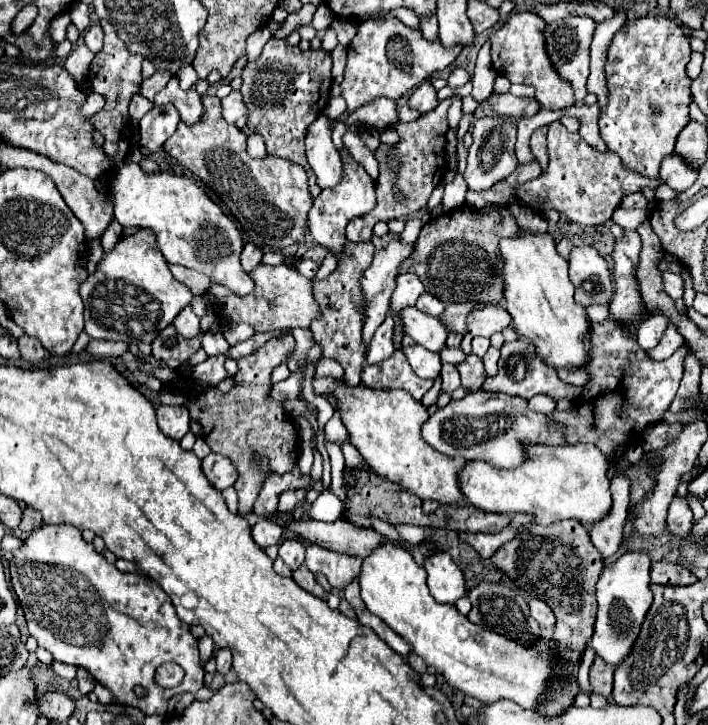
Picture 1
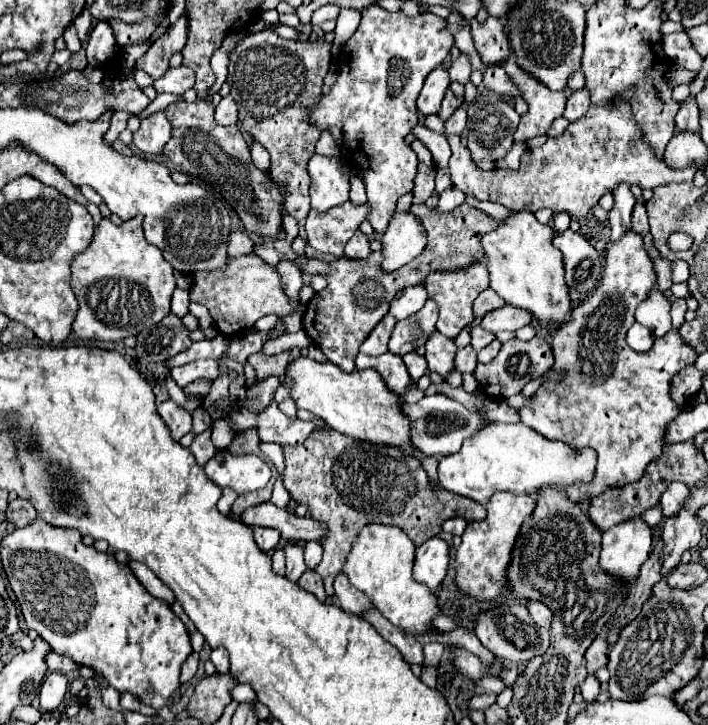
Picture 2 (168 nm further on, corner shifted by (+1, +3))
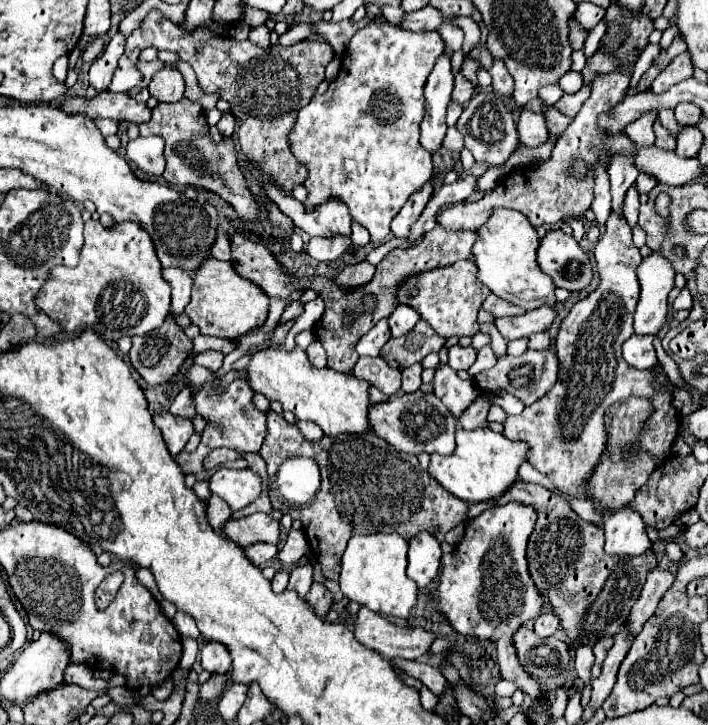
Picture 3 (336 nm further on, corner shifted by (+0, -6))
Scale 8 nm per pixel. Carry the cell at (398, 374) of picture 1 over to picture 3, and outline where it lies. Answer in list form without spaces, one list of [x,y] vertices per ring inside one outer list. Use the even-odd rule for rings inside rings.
[[[359,358],[353,374],[357,378],[369,380],[383,394],[391,396],[401,388],[401,372],[393,370],[383,358]]]

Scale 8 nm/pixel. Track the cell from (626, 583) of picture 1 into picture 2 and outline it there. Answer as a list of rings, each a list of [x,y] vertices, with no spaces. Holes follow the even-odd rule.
[[[632,517],[628,521],[622,521],[614,525],[612,529],[602,533],[602,553],[600,553],[600,567],[608,571],[610,575],[618,575],[624,583],[628,583],[628,589],[634,587],[638,579],[640,565],[648,559],[652,547],[652,529],[642,517]]]

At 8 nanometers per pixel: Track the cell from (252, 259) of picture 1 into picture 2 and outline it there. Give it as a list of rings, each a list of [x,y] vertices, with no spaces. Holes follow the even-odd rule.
[[[236,231],[236,233],[230,233],[230,239],[228,239],[228,255],[236,257],[236,255],[248,255],[252,253],[252,247],[254,243],[250,241],[250,237],[242,231]]]

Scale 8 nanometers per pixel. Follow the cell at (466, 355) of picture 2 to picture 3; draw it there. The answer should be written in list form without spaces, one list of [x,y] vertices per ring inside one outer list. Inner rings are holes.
[[[451,346],[449,348],[449,366],[455,370],[469,370],[475,362],[475,350],[471,346]]]

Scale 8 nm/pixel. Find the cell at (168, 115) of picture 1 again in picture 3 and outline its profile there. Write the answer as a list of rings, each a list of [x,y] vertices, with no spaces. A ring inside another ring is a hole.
[[[147,136],[147,138],[135,138],[127,144],[127,158],[135,162],[141,170],[145,170],[149,176],[161,176],[165,170],[165,156],[163,156],[165,140],[159,136]]]

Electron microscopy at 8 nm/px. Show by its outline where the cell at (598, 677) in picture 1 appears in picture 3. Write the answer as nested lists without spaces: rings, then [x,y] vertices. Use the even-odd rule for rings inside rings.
[[[601,638],[595,646],[593,646],[593,654],[595,654],[595,664],[603,664],[603,660],[605,660],[605,656],[607,656],[607,652],[609,652],[609,648],[613,646],[613,640],[611,638]]]

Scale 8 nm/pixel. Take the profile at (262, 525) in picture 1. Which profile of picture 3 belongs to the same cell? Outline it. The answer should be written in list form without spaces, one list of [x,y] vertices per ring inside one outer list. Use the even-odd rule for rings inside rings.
[[[261,542],[261,544],[251,544],[251,546],[247,548],[249,560],[251,560],[253,564],[257,564],[259,568],[263,568],[275,554],[277,554],[277,546],[275,546],[275,544],[265,544],[265,542]]]

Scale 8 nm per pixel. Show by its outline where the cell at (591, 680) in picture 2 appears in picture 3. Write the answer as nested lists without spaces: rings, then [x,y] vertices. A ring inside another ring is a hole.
[[[581,646],[575,652],[575,672],[579,676],[579,680],[583,684],[591,684],[593,676],[591,676],[591,668],[593,668],[593,652],[591,646]]]

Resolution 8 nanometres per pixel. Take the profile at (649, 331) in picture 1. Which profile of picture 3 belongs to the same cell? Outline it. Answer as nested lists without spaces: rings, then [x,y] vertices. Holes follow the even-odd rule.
[[[633,334],[623,344],[623,358],[639,370],[653,368],[657,364],[657,354],[653,348],[653,336],[637,336]]]

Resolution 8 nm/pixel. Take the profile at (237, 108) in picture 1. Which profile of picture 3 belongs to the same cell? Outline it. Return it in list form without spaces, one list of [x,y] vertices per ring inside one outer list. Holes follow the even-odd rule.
[[[223,112],[221,120],[217,122],[217,128],[219,128],[219,132],[223,136],[231,136],[233,130],[235,130],[235,118],[233,118],[233,114],[231,112]]]

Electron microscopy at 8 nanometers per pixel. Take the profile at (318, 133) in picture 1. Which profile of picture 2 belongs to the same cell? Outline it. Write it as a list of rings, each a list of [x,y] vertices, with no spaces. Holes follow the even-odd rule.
[[[314,155],[308,163],[310,183],[310,207],[324,213],[344,201],[350,191],[350,169],[338,157]]]

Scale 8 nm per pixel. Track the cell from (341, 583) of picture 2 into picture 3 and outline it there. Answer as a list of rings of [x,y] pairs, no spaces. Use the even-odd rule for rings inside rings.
[[[365,606],[355,614],[353,634],[363,646],[381,652],[385,660],[393,656],[417,660],[429,650],[431,642],[435,640],[435,634],[427,632],[421,626],[399,628]]]

